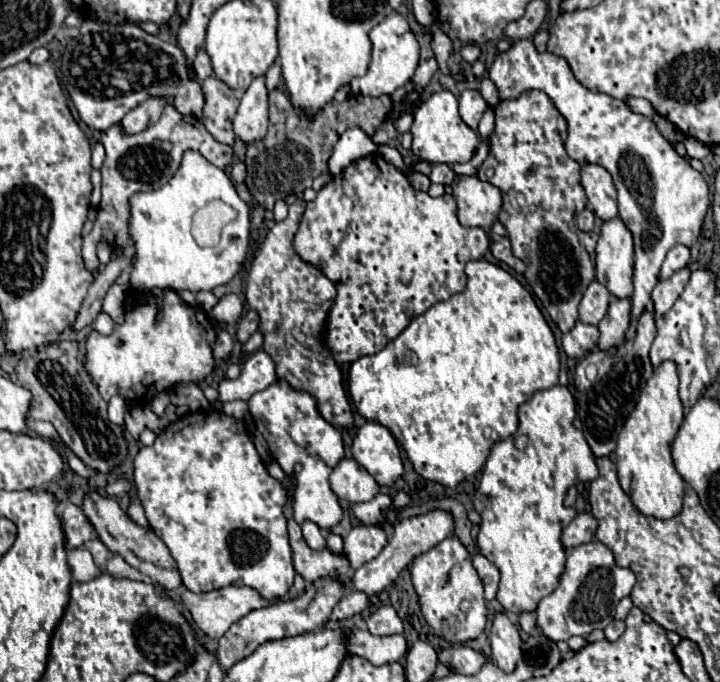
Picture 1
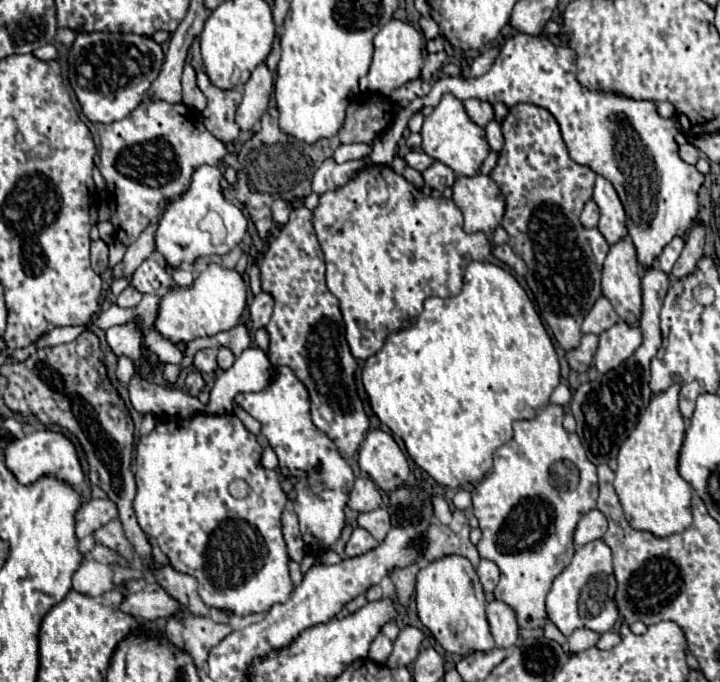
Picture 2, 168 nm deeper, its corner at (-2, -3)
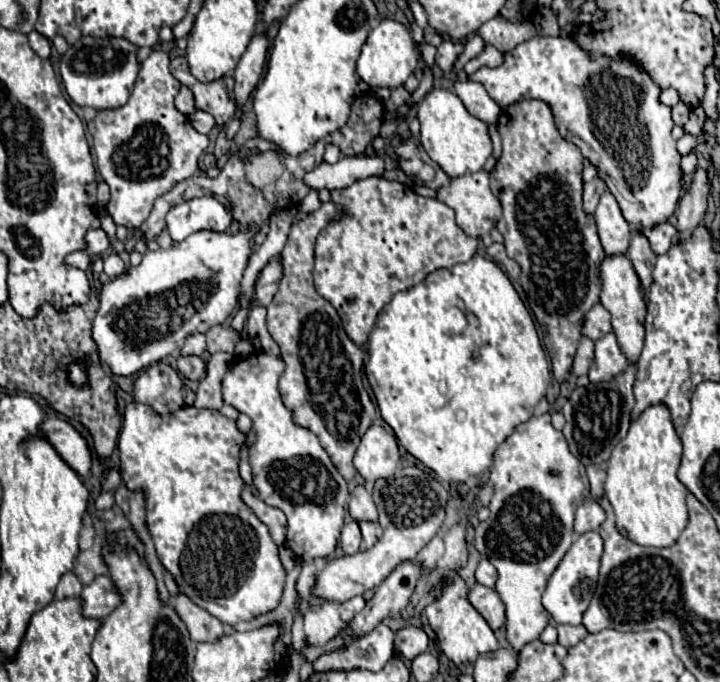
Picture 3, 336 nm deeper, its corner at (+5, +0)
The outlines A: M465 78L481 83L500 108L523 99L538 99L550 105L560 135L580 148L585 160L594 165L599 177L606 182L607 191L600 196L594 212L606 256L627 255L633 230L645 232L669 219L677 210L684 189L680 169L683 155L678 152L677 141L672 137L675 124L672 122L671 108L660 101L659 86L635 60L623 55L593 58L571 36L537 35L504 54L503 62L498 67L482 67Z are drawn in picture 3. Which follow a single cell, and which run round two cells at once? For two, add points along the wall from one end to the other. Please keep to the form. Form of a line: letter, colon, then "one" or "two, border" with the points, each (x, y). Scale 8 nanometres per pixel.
A: two, border (607, 190), (611, 192), (622, 216), (632, 230)

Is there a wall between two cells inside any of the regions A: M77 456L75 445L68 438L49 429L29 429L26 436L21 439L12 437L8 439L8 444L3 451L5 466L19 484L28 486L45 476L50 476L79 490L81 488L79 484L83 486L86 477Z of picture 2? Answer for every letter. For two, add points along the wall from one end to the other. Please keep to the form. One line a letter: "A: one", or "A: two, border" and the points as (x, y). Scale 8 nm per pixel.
A: one

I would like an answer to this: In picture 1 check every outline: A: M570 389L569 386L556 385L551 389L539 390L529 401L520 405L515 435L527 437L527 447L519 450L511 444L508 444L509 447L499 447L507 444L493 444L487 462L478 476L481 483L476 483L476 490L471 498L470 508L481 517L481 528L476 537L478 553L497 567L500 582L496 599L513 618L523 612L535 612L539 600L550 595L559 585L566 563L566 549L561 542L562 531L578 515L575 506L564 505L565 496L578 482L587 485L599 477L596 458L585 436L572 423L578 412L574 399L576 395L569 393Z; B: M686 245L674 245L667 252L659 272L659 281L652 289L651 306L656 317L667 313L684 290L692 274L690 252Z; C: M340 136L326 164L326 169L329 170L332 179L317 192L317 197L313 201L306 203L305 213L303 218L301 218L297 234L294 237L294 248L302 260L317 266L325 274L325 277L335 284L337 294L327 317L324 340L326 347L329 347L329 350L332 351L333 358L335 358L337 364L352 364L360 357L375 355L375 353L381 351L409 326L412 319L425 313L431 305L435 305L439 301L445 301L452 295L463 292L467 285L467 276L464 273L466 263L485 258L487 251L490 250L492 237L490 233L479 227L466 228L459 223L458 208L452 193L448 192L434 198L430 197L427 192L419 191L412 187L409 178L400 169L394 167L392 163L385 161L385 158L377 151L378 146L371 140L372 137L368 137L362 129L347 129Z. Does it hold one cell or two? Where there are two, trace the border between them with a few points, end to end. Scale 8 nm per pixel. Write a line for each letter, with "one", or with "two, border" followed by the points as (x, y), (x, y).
A: one
B: two, border (688, 264), (676, 269), (668, 277), (659, 279)
C: two, border (378, 152), (351, 162), (338, 174), (332, 176)

